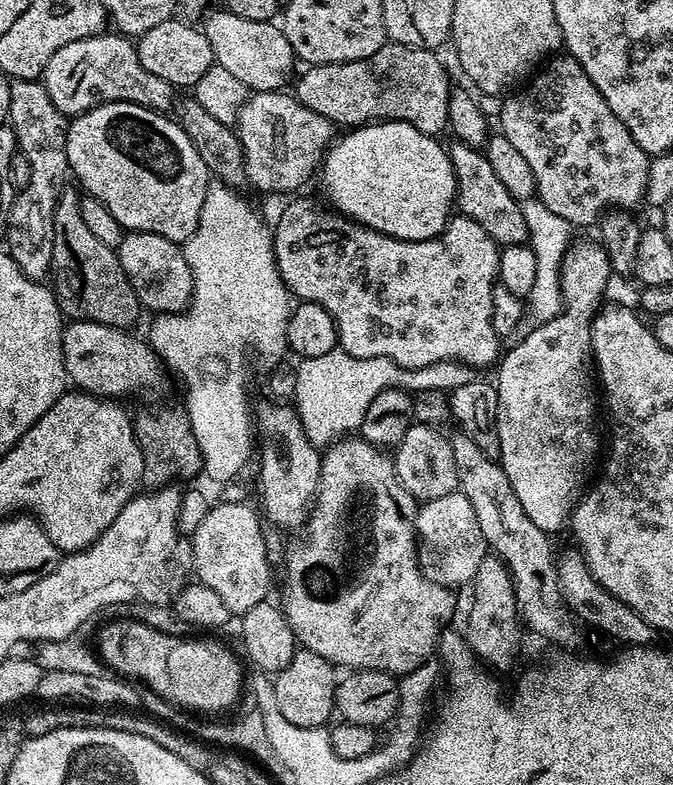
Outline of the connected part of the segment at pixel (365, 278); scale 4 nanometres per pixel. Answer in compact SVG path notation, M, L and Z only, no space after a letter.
M312 200L290 201L281 210L276 224L274 223L272 249L276 251L276 265L289 293L297 301L322 306L336 320L336 339L343 352L354 358L390 358L403 368L421 368L430 366L434 362L446 362L447 360L455 360L465 366L484 364L496 351L497 353L501 351L501 337L497 336L492 325L492 292L496 289L500 275L500 248L496 241L490 238L490 234L486 234L486 230L478 226L478 222L474 222L469 216L456 214L432 240L399 240L393 236L376 232L373 228L365 228L355 220L349 220L347 216L341 216L331 207L321 204L315 204Z

